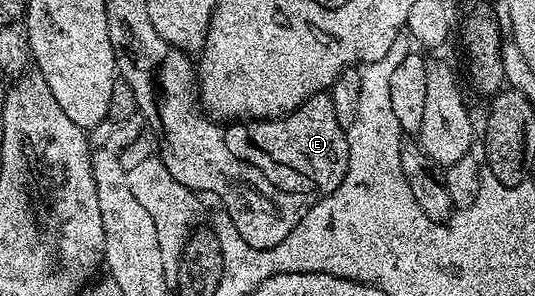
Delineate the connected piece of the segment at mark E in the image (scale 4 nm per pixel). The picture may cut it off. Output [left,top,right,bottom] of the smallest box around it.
[230,94,349,195]

